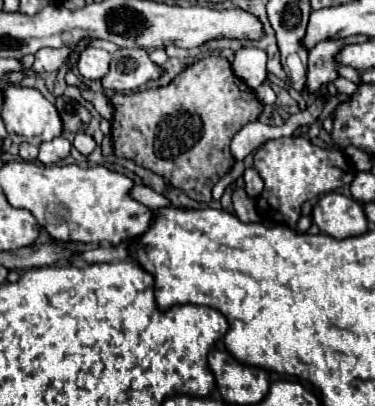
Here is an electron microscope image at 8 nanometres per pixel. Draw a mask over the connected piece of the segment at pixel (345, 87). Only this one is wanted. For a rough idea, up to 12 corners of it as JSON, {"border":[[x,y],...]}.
{"border":[[338,77],[334,81],[336,89],[348,97],[358,93],[358,85]]}

